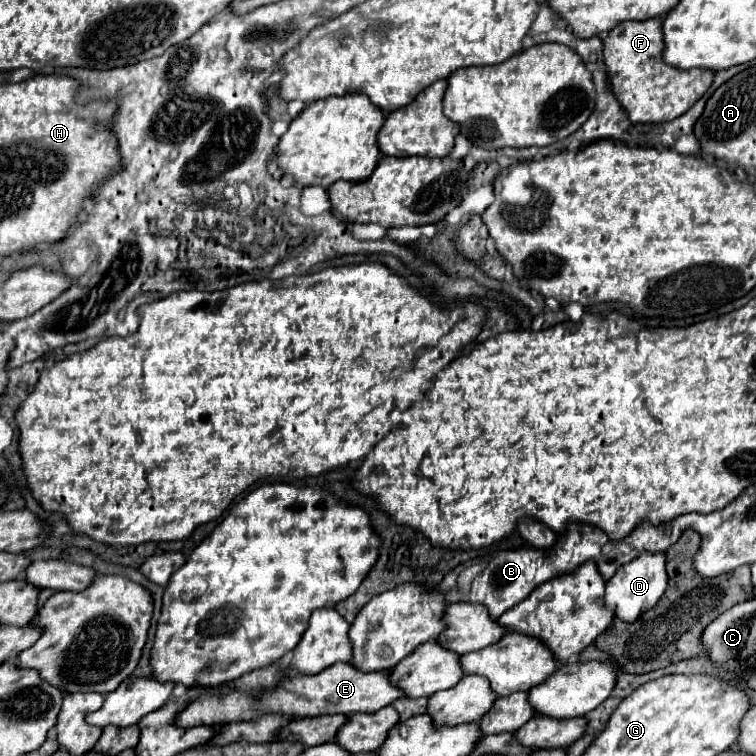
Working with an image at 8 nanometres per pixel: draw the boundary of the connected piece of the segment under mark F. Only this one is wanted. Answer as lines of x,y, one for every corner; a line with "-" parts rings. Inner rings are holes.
661,19
625,21
611,29
603,39
603,57
615,97
625,107
633,123
663,123
689,111
711,87
713,69
677,69
661,59
665,49

